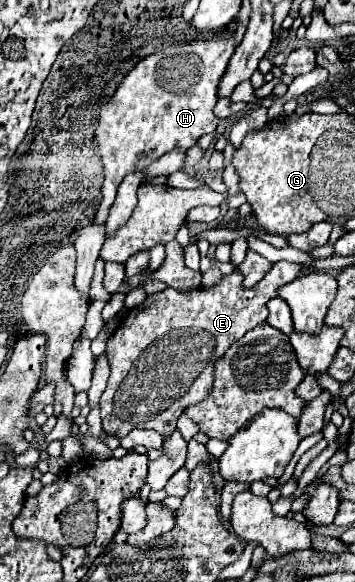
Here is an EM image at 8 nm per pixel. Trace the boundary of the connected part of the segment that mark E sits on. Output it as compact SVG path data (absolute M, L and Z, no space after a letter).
M282 260L272 264L270 272L256 286L244 288L242 286L244 276L242 272L238 272L238 268L234 268L232 274L222 276L222 280L212 288L194 288L186 292L166 288L162 292L148 296L142 304L134 306L124 318L124 322L116 328L116 332L108 338L106 346L112 372L108 378L108 386L100 398L104 432L124 438L132 428L154 428L164 438L168 438L176 430L176 420L182 414L182 410L210 396L216 360L224 356L224 352L248 330L264 324L268 316L266 302L276 296L278 286L308 274L310 270L312 266Z

